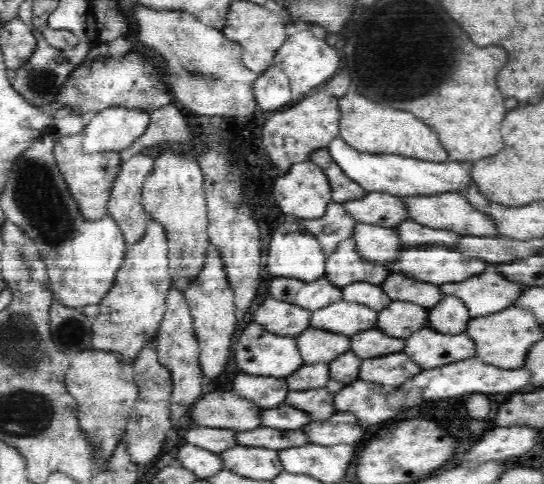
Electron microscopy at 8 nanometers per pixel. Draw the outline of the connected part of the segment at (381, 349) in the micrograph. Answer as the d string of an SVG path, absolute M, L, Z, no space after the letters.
M378 328L368 329L350 337L350 351L361 359L379 357L404 350L406 338L386 335Z

